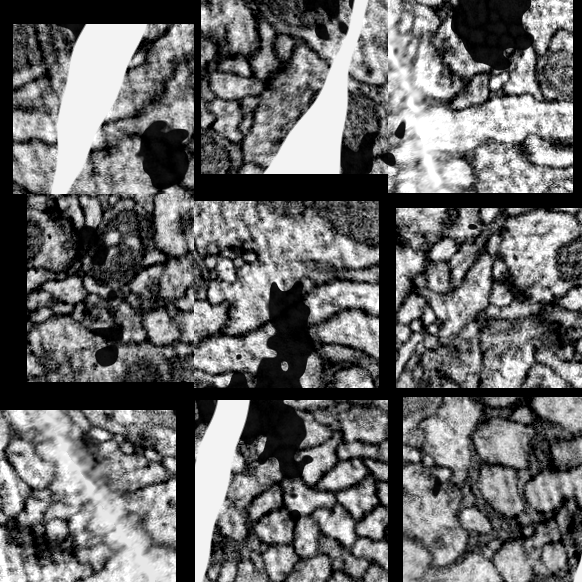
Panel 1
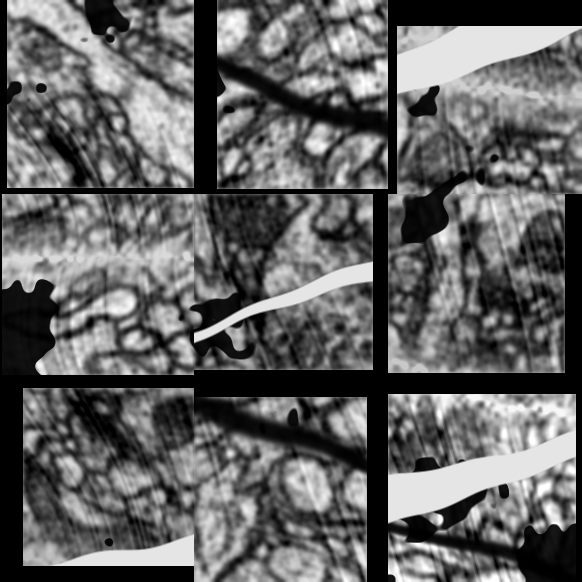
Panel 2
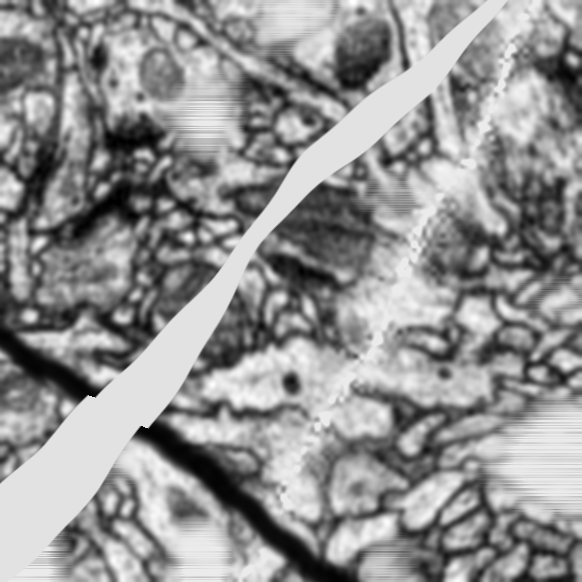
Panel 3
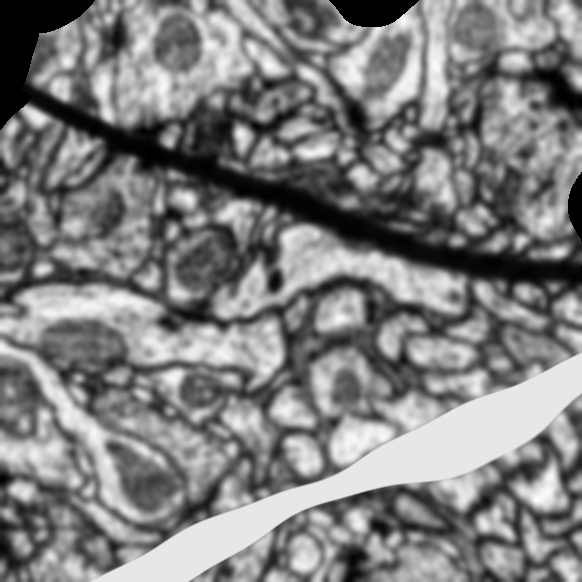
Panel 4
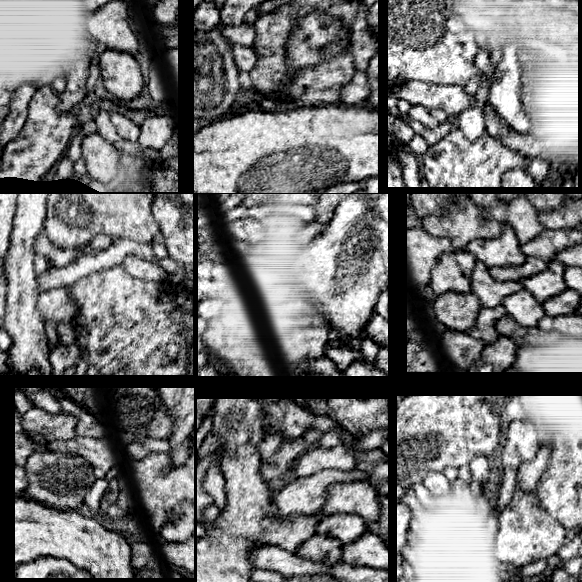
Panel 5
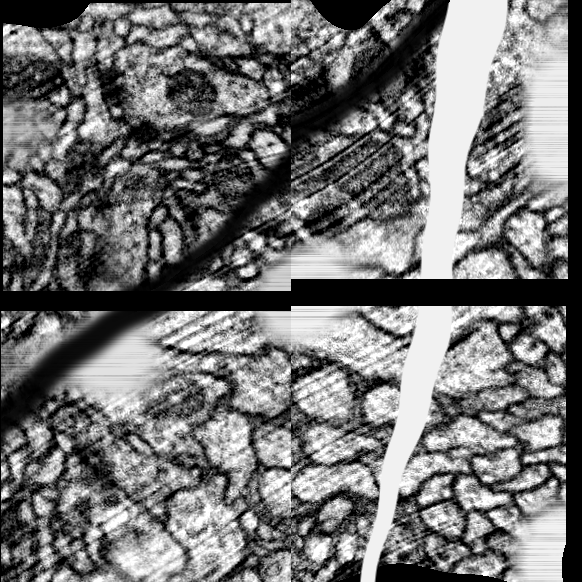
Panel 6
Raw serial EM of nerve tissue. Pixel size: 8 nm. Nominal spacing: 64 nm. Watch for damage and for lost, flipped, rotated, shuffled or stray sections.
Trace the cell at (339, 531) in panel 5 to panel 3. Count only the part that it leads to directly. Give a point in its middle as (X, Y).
(567, 360)

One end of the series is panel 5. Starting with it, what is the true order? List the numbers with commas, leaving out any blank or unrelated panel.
5, 4, 3, 2, 6, 1

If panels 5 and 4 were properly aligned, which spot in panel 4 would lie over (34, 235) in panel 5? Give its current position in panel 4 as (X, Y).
(441, 54)

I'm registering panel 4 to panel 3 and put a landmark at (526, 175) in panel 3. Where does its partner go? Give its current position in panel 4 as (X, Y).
(495, 148)

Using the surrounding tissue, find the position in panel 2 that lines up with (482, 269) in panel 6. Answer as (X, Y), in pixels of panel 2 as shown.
(113, 303)

